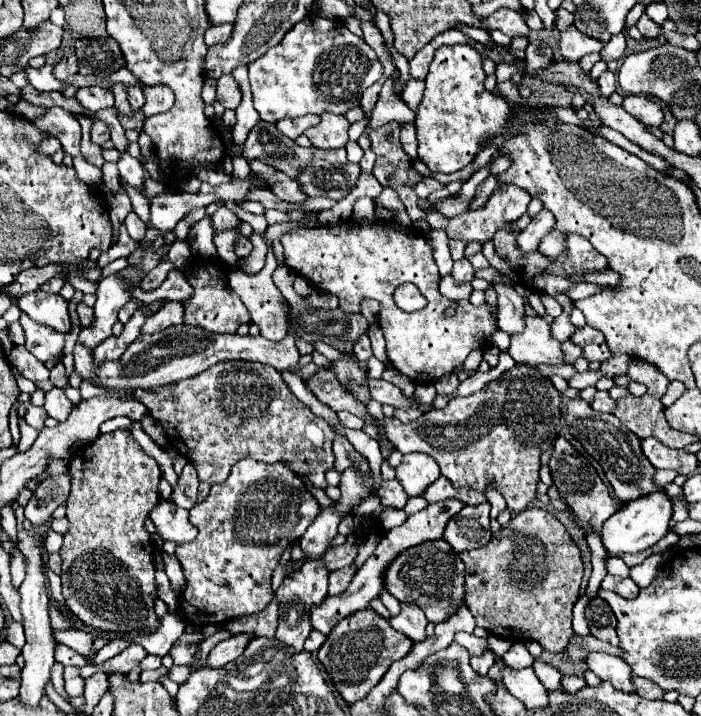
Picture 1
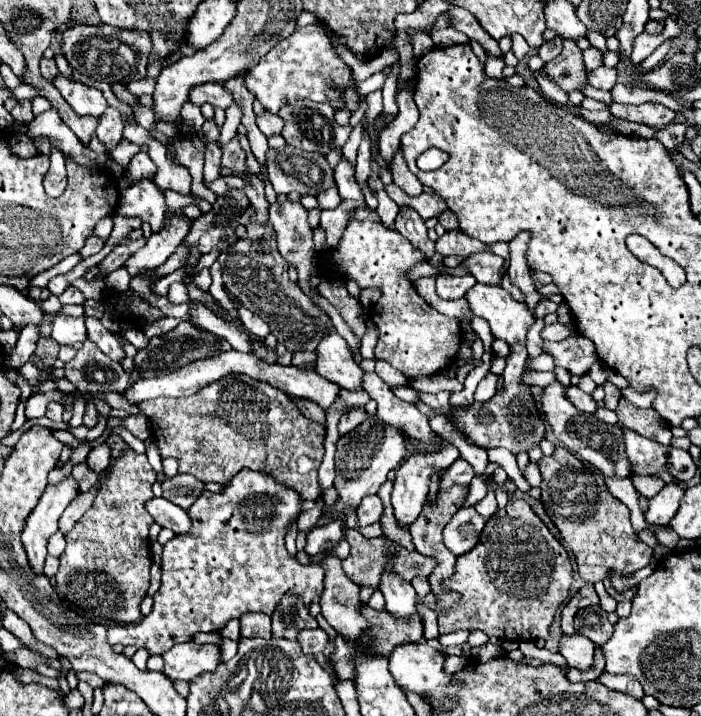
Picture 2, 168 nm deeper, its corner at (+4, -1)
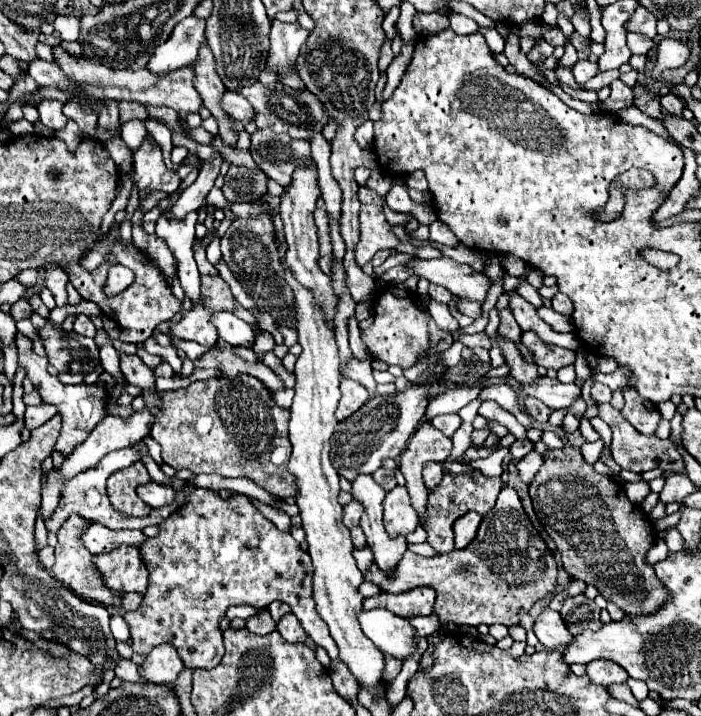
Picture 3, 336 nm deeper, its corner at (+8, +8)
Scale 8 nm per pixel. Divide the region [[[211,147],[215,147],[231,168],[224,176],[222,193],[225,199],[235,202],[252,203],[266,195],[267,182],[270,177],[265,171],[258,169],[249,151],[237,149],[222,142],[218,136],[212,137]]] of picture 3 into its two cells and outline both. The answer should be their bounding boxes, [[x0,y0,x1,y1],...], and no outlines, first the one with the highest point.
[[210,136,258,169],[222,165,270,203]]

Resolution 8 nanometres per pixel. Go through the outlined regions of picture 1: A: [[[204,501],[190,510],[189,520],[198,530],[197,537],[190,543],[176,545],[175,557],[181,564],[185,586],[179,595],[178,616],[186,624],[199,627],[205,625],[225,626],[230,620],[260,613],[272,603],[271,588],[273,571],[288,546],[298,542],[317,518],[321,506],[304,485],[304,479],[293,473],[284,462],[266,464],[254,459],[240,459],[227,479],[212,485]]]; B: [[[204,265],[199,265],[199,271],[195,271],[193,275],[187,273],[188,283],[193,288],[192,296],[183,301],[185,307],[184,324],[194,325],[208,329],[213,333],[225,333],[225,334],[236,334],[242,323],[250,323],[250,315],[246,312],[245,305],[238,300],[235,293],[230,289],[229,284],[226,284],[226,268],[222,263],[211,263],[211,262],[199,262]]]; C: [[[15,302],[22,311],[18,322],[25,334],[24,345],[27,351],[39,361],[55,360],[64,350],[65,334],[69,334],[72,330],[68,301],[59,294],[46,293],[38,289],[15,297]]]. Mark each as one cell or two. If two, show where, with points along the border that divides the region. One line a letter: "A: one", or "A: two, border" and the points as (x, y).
A: one
B: one
C: two, border (22, 312), (43, 322), (64, 334)

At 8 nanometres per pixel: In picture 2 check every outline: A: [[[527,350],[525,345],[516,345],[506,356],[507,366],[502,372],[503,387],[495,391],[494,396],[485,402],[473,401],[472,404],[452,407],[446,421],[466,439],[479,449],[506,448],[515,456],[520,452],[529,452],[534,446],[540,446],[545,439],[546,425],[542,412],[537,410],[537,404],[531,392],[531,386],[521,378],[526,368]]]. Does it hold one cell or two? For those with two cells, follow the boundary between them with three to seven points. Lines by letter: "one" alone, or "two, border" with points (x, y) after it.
A: one

